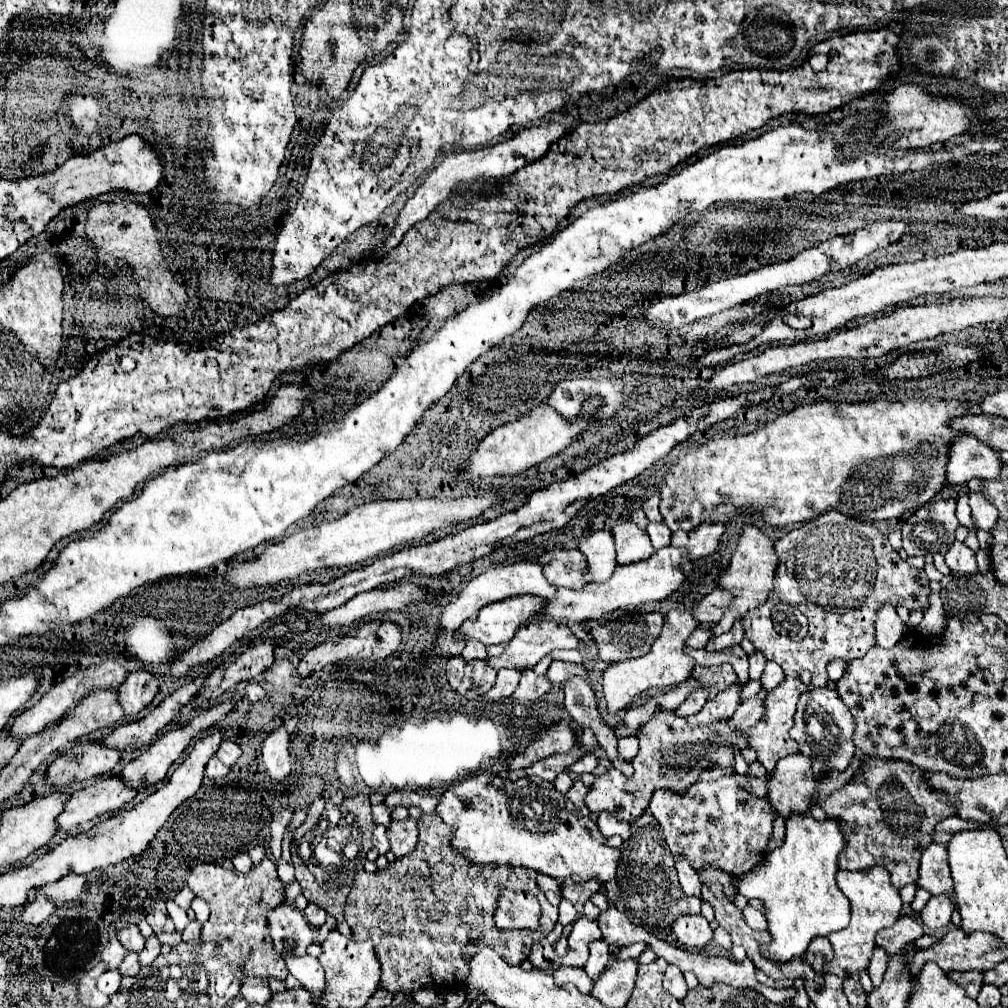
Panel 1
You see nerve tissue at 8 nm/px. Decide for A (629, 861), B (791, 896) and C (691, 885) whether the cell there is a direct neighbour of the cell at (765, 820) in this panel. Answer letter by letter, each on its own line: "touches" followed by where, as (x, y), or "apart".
A: touches (662, 832)
B: touches (753, 867)
C: touches (687, 861)

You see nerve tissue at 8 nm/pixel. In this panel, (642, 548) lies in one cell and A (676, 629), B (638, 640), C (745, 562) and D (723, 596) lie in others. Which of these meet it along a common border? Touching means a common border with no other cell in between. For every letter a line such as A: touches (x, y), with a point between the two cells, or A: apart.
A: apart
B: apart
C: apart
D: apart

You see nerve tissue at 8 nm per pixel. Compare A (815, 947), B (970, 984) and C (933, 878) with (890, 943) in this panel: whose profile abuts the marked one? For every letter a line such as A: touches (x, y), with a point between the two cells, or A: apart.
A: apart
B: apart
C: apart

